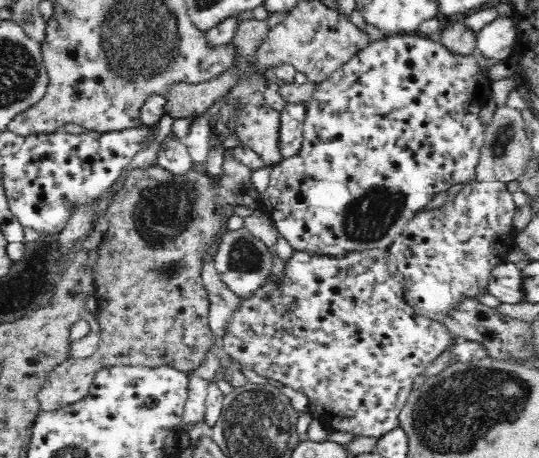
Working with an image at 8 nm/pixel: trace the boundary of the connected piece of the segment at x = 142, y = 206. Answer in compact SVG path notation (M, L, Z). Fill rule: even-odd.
M225 150L222 169L217 181L195 167L175 174L154 163L129 172L104 214L109 225L99 249L95 281L96 317L101 326L101 342L91 357L68 358L51 372L38 394L41 411L56 411L84 399L90 391L95 372L102 367L171 366L188 372L197 369L207 359L207 353L215 347L216 335L208 322L209 294L201 277L205 257L211 255L211 249L217 245L219 233L223 233L225 227L223 221L229 217L227 213L233 207L240 207L243 213L262 208L262 192L251 182L250 167L239 163Z

